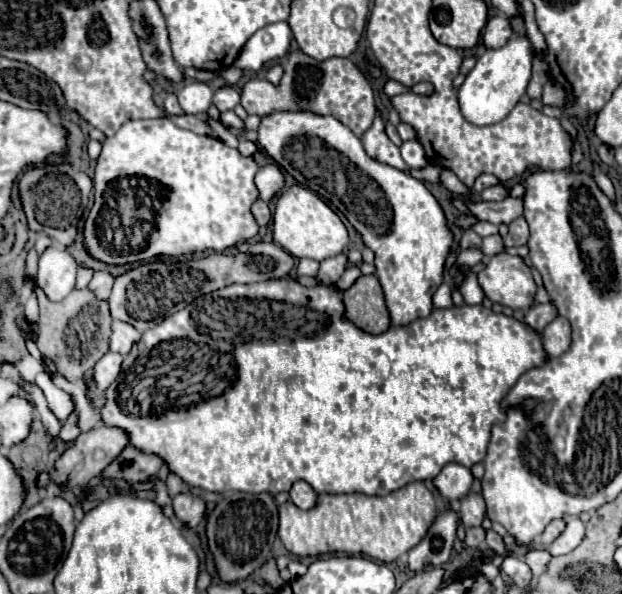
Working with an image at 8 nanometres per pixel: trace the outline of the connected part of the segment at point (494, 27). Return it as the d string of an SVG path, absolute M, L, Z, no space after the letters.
M493 16L483 28L483 46L485 48L501 48L513 36L513 28L505 16Z

